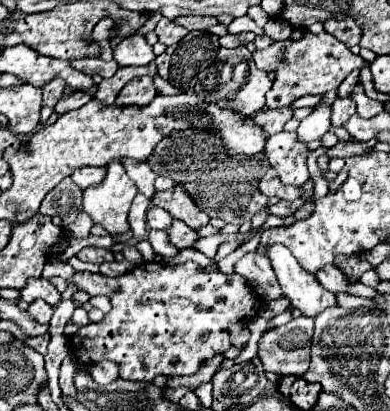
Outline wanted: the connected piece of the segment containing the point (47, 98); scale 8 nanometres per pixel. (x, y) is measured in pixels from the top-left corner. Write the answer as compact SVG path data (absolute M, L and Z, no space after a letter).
M53 79L53 81L49 81L47 85L43 85L41 89L43 89L43 105L55 107L57 101L61 99L61 95L63 95L65 81L63 81L63 79Z

